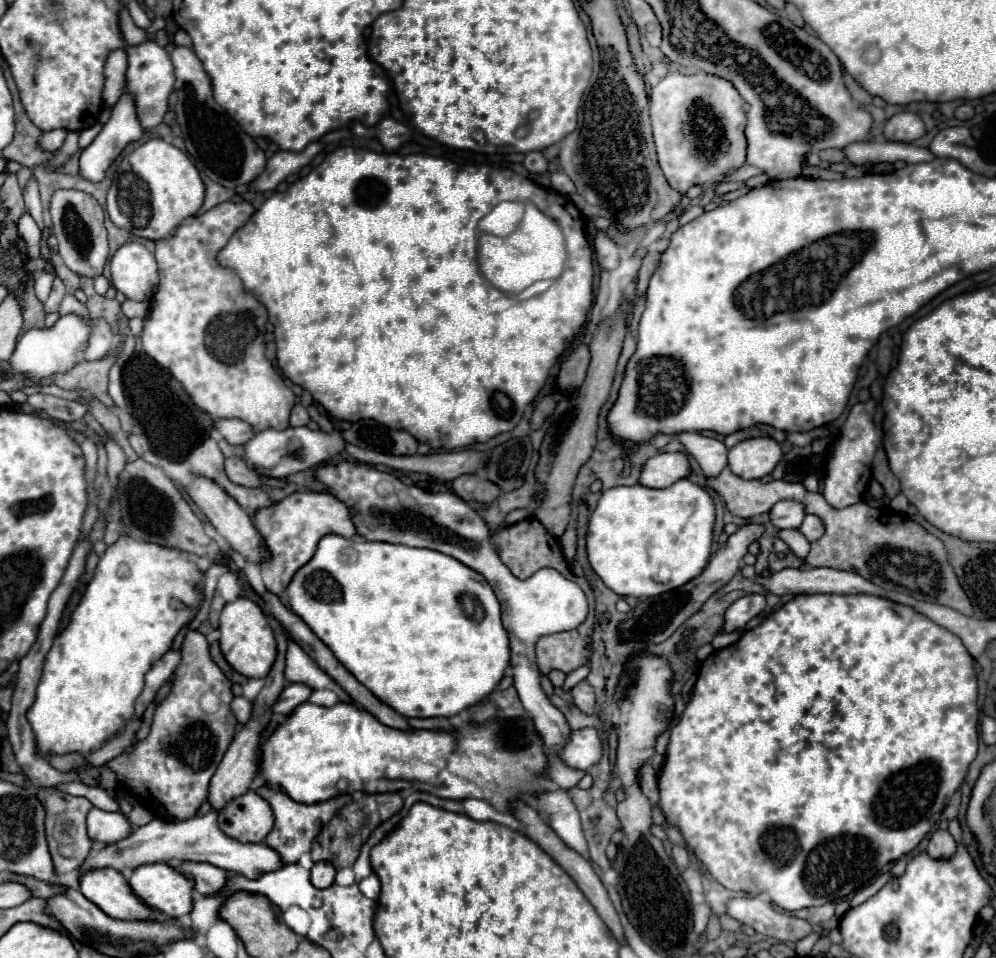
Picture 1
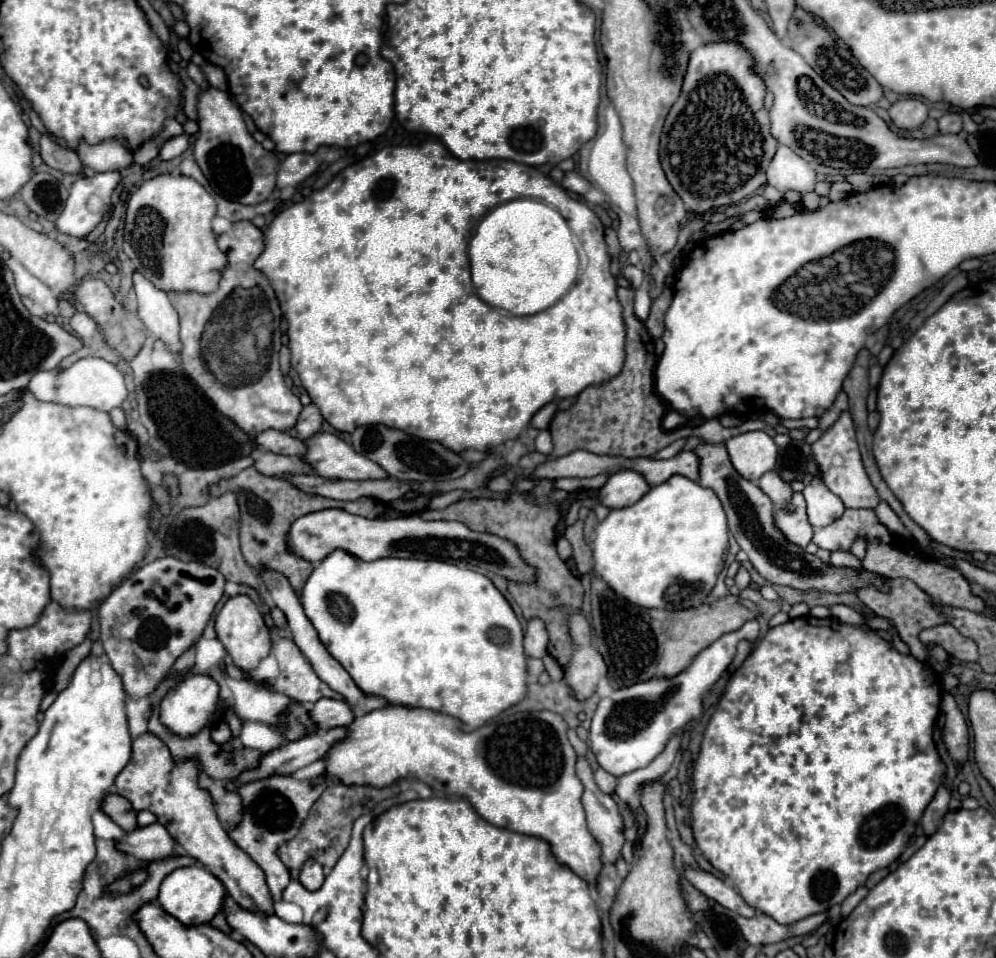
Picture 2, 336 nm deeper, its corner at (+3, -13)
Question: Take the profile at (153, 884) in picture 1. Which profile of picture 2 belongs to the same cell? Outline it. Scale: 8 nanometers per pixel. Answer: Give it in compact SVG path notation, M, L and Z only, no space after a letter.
M187 866L187 868L173 870L163 880L161 890L159 890L159 904L163 906L163 910L167 910L171 916L175 916L179 922L187 926L209 924L213 916L219 910L223 910L225 898L227 898L227 890L223 882L215 874L207 872L203 866Z

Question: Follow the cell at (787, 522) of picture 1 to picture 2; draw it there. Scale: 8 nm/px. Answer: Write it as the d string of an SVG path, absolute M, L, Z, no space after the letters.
M815 476L803 488L803 494L805 494L805 500L807 500L809 522L815 528L821 528L821 526L827 526L827 524L835 522L845 512L845 506L841 502L841 498L835 496L819 476Z

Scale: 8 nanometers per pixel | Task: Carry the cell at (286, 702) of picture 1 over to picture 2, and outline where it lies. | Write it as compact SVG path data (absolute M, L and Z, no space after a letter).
M321 698L311 710L311 718L319 728L337 728L337 726L349 726L355 716L347 702Z

